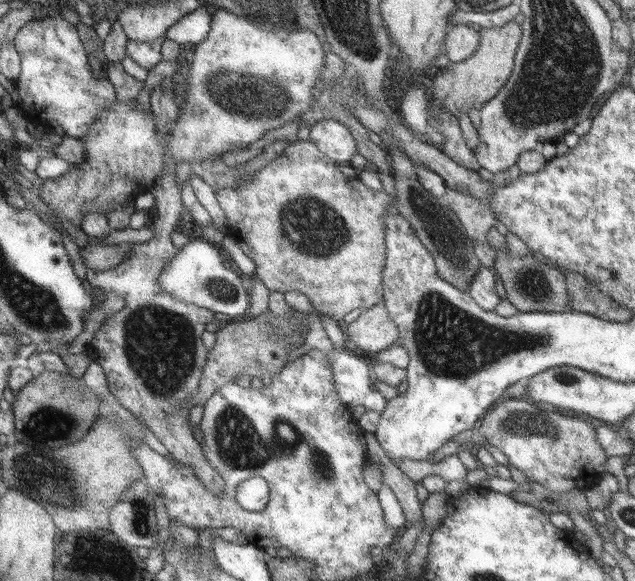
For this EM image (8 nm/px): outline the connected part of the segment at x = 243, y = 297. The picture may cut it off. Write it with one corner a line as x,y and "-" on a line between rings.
195,239
195,241
187,243
185,247
181,247
181,251
177,255
170,259
167,267
163,269
163,273
159,275
159,286
161,286
161,290
165,293
170,293
173,299
191,303
197,307
204,307
215,313
224,313
228,316
229,320
245,319
245,311
249,309
249,299
247,298
249,297
249,293
243,287
243,279
237,275
237,269
227,269
223,265
225,257
221,256
218,248
218,245
213,245
202,239

